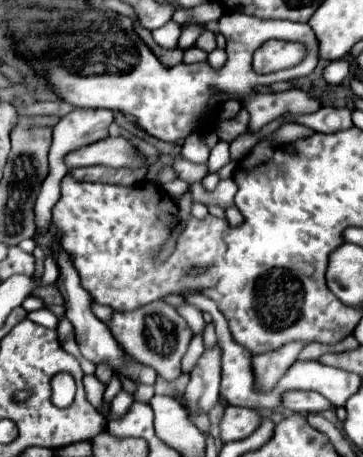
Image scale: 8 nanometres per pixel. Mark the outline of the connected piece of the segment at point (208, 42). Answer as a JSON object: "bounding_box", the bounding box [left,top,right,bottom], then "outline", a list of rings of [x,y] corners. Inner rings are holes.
{"bounding_box":[195,30,217,52],"outline":[[[205,30],[205,32],[199,36],[199,40],[197,40],[195,46],[201,48],[201,50],[205,50],[205,52],[215,50],[215,48],[217,48],[217,44],[215,44],[215,34],[209,32],[209,30]]]}

